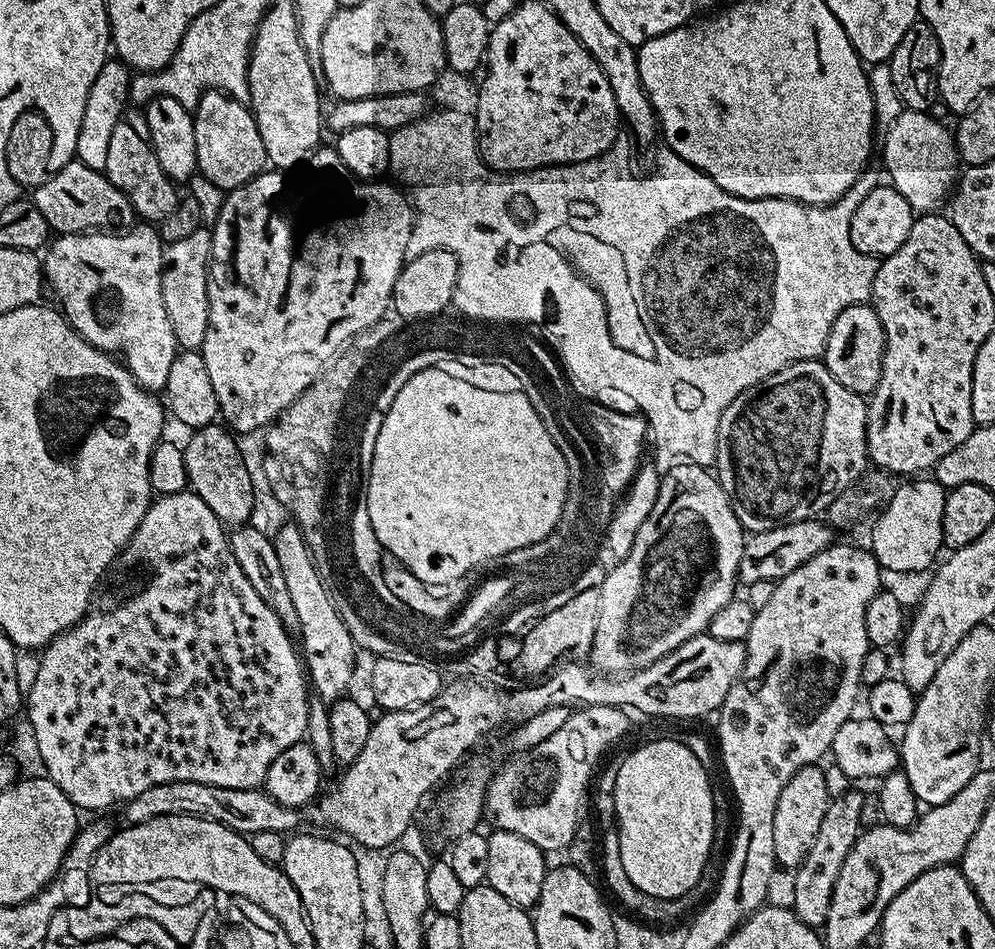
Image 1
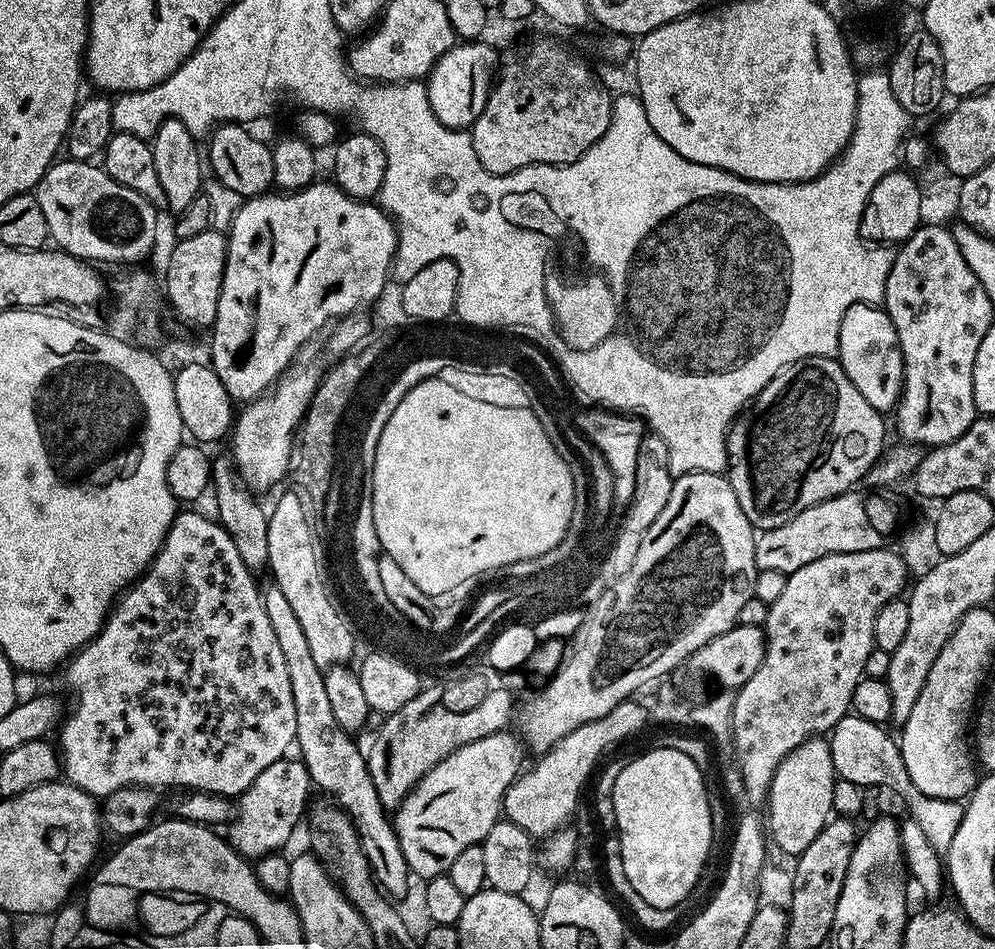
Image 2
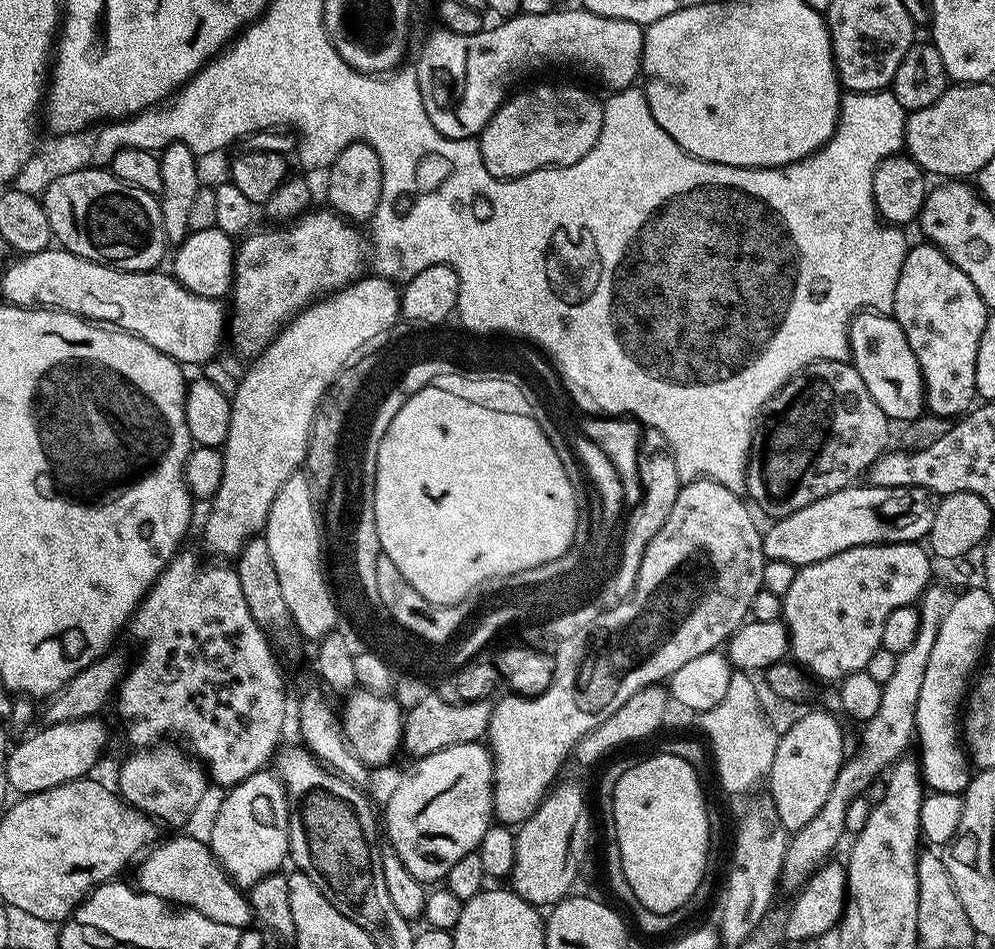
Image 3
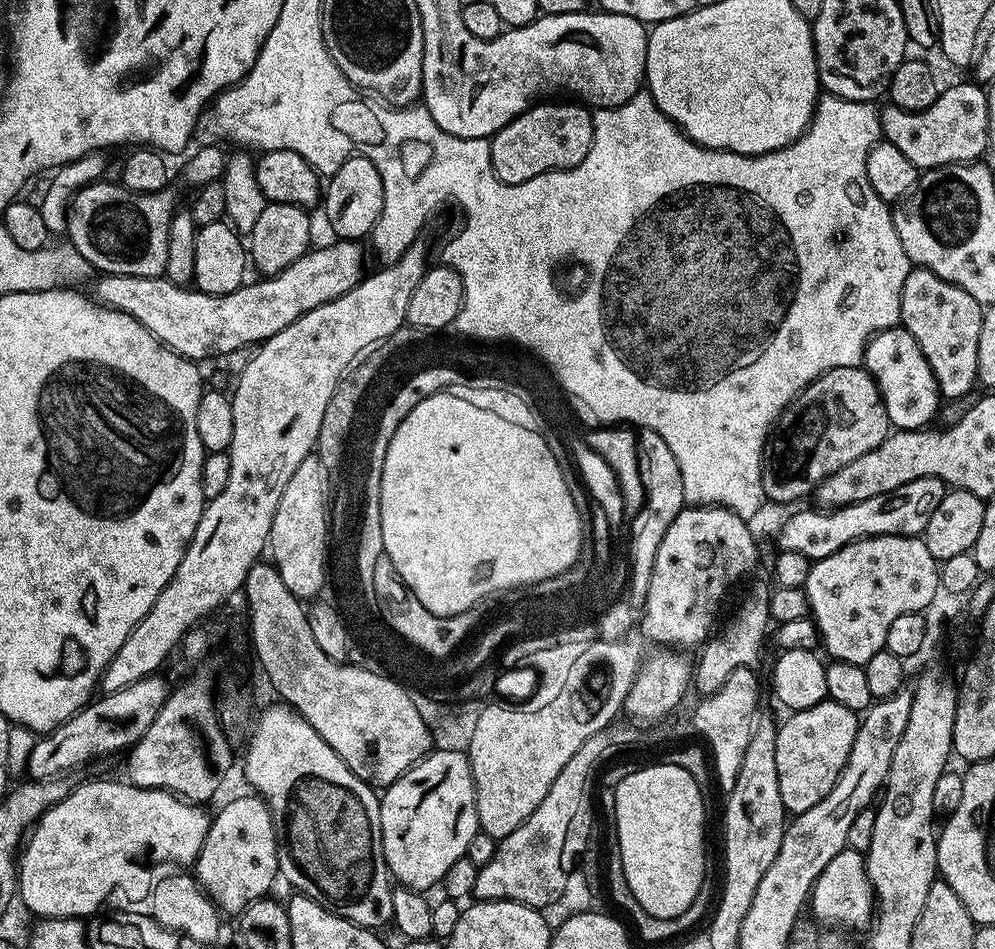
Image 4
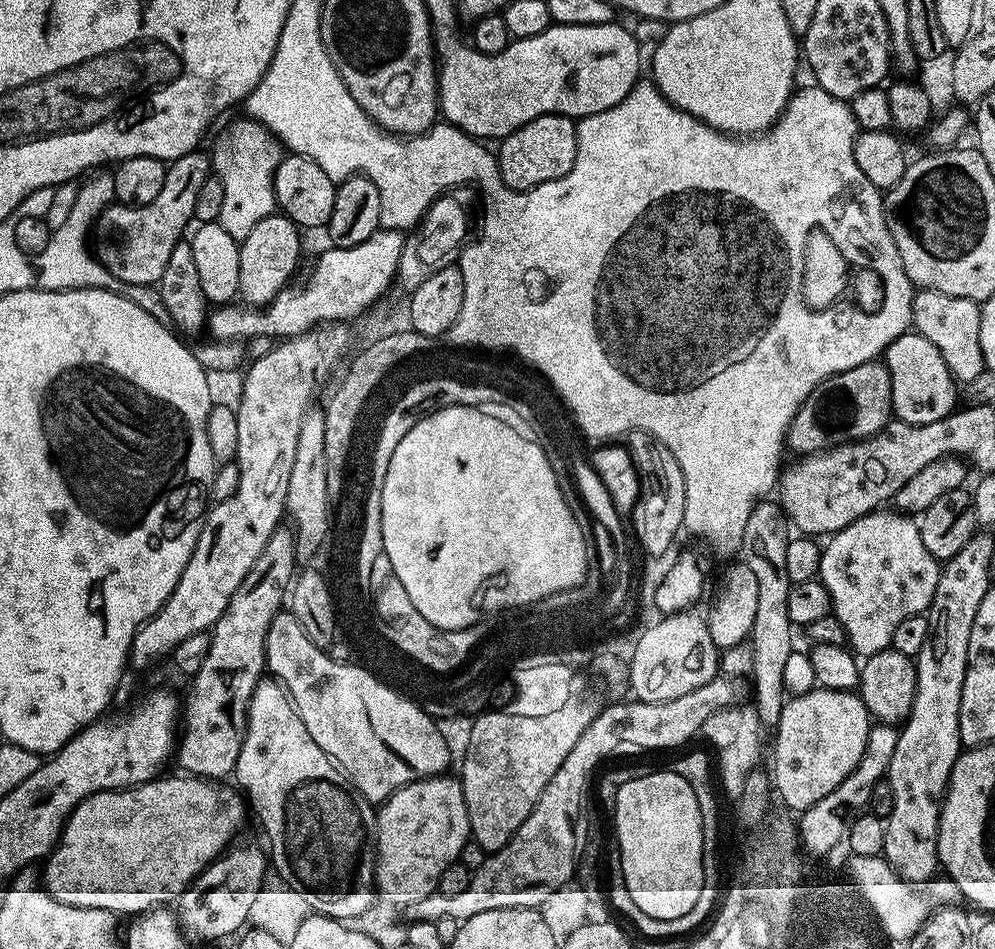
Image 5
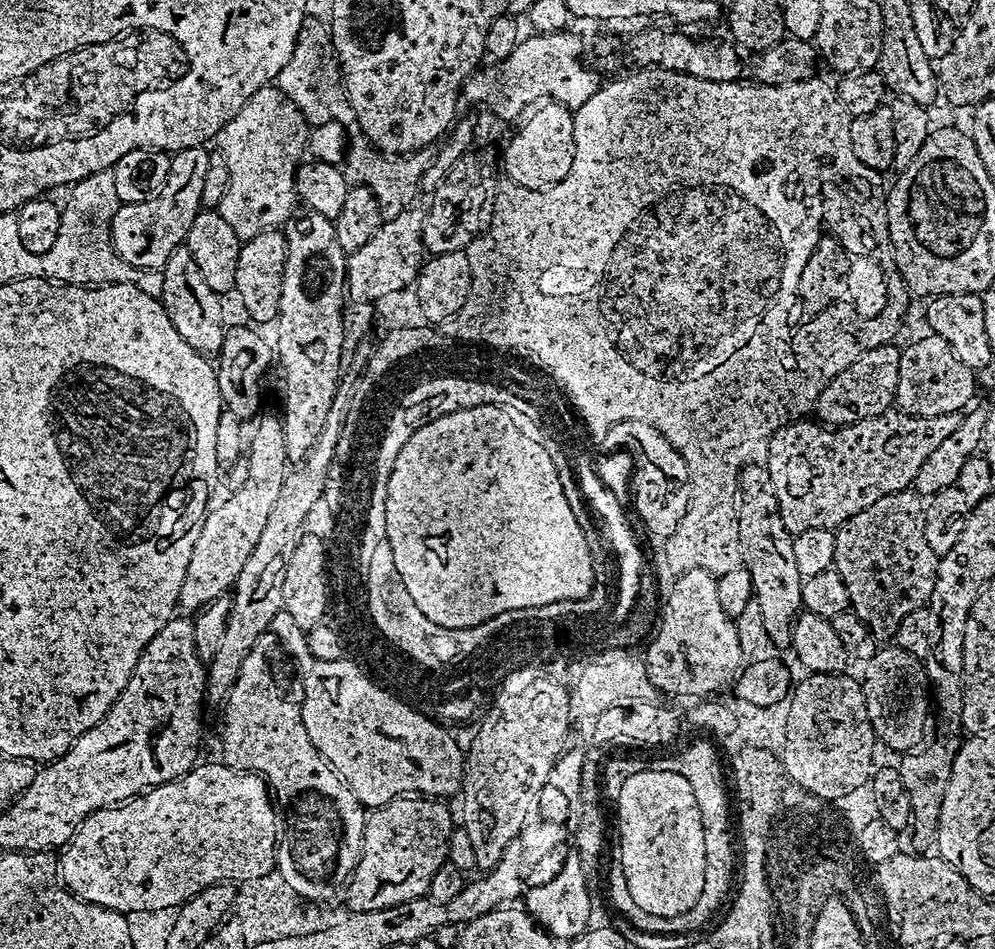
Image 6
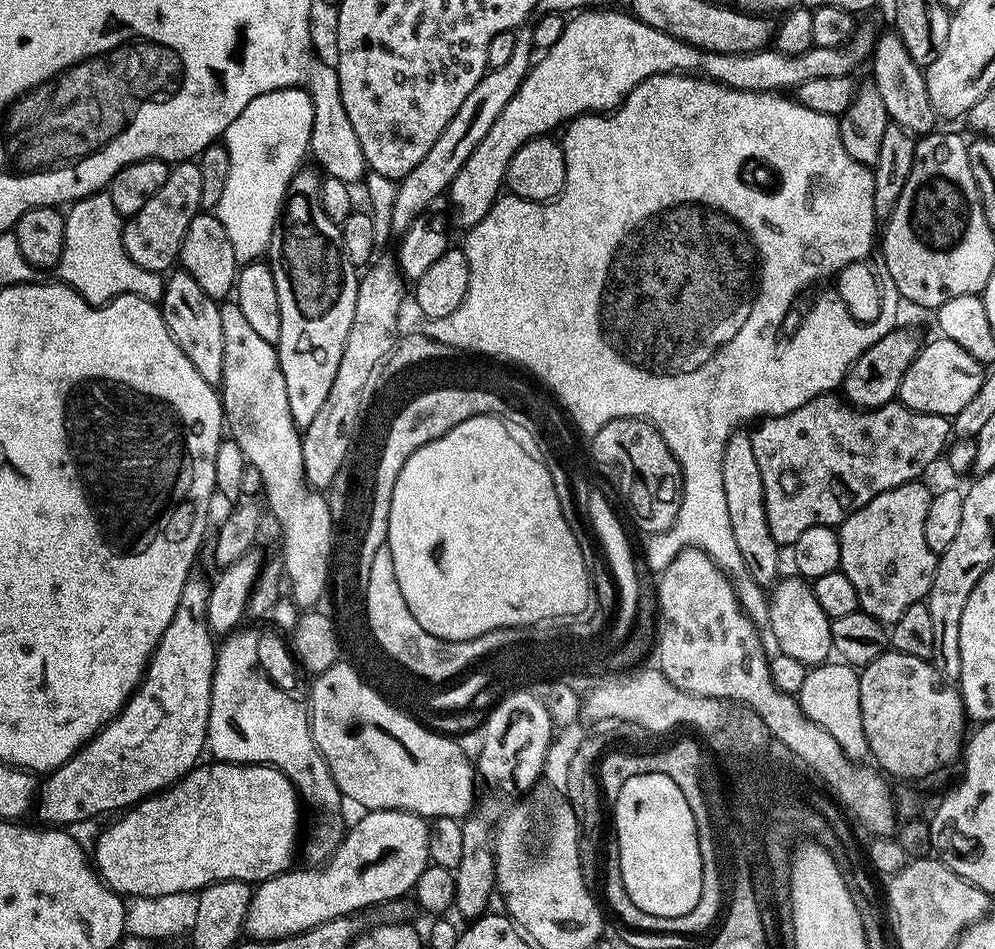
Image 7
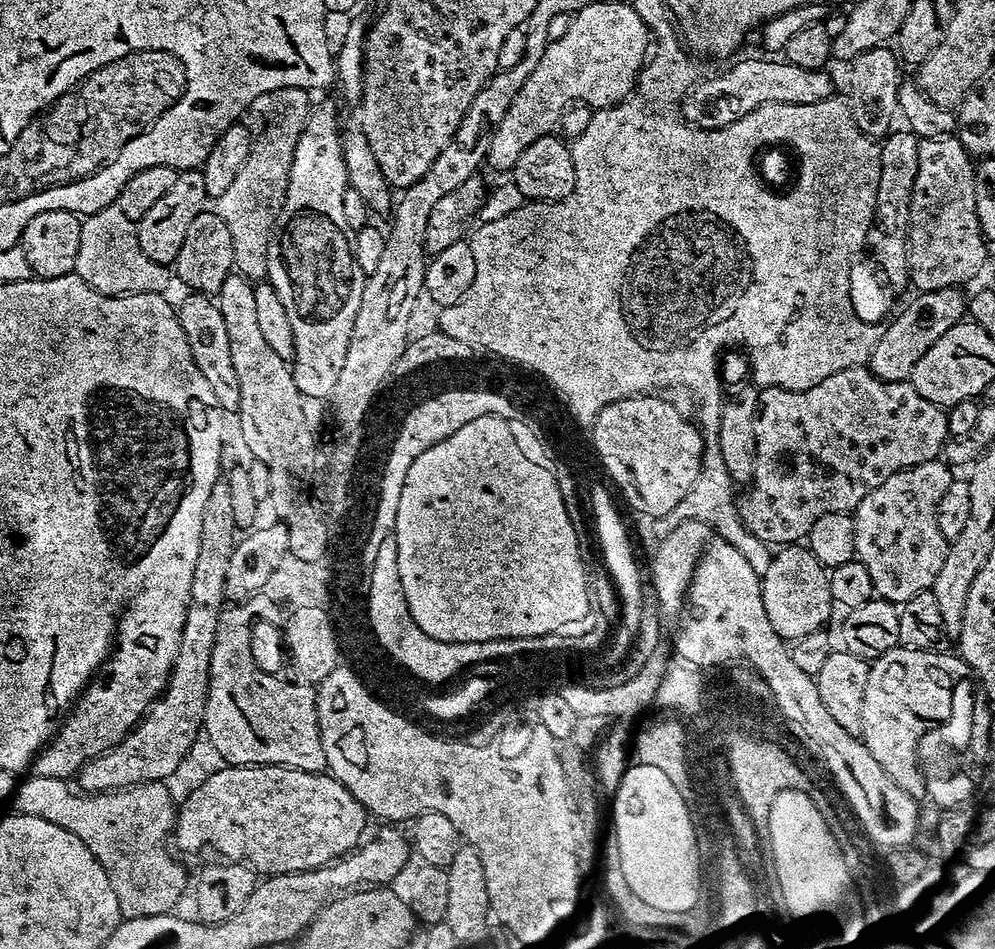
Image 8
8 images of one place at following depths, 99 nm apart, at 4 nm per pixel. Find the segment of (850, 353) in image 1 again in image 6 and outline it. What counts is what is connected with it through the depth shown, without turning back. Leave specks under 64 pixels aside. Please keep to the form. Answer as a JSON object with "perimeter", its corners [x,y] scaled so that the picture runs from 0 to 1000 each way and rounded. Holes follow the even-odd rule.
{"perimeter":[[[936,352],[926,362],[916,364],[910,374],[903,403],[901,421],[916,434],[964,435],[984,413],[984,387],[971,378],[956,359],[944,352]]]}

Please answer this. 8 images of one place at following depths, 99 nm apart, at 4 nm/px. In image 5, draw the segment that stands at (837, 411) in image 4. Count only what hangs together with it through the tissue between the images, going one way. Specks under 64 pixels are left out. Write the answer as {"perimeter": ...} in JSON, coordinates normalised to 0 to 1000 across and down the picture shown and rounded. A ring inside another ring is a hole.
{"perimeter":[[[886,381],[858,386],[858,390],[850,390],[835,400],[827,400],[823,412],[815,413],[810,424],[798,436],[792,450],[790,468],[804,481],[815,481],[817,476],[830,476],[833,472],[840,471],[842,467],[841,460],[836,460],[836,430],[832,426],[824,426],[824,417],[828,421],[835,419],[836,407],[840,408],[842,416],[852,420],[852,426],[856,429],[848,430],[844,434],[844,443],[848,446],[848,452],[845,453],[843,460],[845,465],[855,466],[878,459],[881,455],[889,454],[897,442],[896,408],[892,387]]]}

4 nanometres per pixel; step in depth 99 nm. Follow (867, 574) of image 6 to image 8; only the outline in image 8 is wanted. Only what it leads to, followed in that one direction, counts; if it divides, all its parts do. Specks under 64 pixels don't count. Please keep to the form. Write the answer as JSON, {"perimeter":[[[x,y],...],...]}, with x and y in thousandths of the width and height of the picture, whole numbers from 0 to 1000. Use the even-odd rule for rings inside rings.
{"perimeter":[[[934,478],[894,495],[854,536],[861,558],[863,589],[880,608],[887,627],[908,630],[936,621],[947,592],[951,592],[954,570],[945,558],[942,544],[947,525],[963,508],[961,489],[953,481]]]}

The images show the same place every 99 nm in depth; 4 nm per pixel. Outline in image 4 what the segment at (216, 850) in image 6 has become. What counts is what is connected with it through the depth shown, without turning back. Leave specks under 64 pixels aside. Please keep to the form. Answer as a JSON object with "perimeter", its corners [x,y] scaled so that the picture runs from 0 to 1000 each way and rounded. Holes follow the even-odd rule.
{"perimeter":[[[121,822],[77,825],[62,845],[43,856],[36,871],[29,876],[18,902],[16,929],[18,943],[33,966],[57,969],[92,967],[117,939],[129,948],[148,949],[155,935],[153,914],[156,910],[196,911],[207,887],[210,857],[205,857],[202,848],[182,843],[173,835],[140,830],[138,826]]]}

